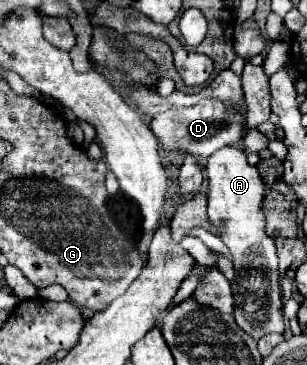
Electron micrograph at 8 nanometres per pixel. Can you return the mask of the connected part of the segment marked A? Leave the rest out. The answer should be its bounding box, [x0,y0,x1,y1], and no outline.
[206,147,284,341]

